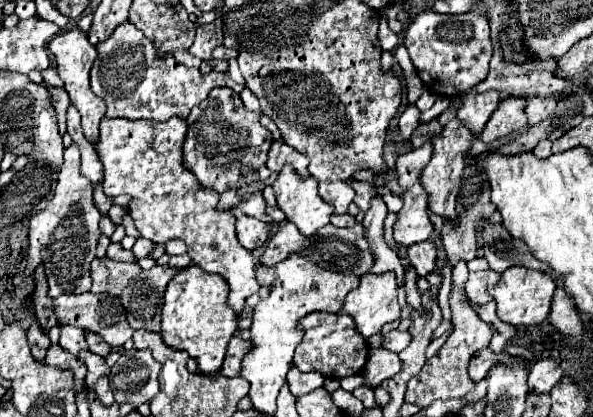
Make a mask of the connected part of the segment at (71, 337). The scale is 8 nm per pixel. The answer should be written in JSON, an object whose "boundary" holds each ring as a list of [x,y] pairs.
{"boundary":[[[60,327],[62,335],[60,335],[60,347],[68,353],[72,353],[78,359],[78,353],[88,349],[84,333],[80,333],[80,329],[76,327]]]}

